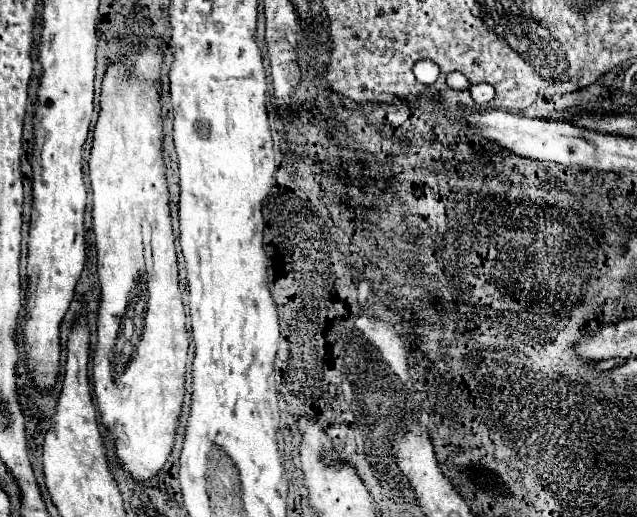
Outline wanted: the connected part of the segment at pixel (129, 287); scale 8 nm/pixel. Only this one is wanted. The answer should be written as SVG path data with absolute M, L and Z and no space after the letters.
M148 38L146 40L146 48L140 50L140 54L132 54L128 60L124 60L122 64L110 64L108 70L106 70L106 76L104 76L104 82L102 82L102 100L100 100L100 116L98 116L98 124L96 124L96 130L94 130L94 146L92 146L92 154L90 154L90 182L92 182L92 220L94 220L94 238L96 238L96 252L98 252L98 282L100 282L100 304L98 304L98 320L96 320L96 334L98 334L98 340L96 340L96 350L94 350L94 394L96 394L96 402L98 402L98 410L100 410L100 416L102 416L102 424L108 428L112 440L114 440L114 450L116 450L116 460L118 464L122 466L122 470L126 470L130 474L130 478L134 482L142 482L146 484L148 480L156 478L162 470L164 470L164 464L172 452L172 446L174 446L174 436L176 436L176 426L180 422L180 414L182 414L182 402L184 402L184 394L186 394L186 388L184 388L184 382L186 382L186 362L188 362L188 346L190 346L190 340L188 340L188 332L186 332L186 314L184 314L184 304L182 304L182 294L180 294L180 288L178 288L178 264L176 264L176 246L174 246L174 234L172 234L172 218L170 218L170 200L168 200L168 184L166 184L166 176L164 176L164 160L162 160L162 118L160 118L160 90L162 90L162 84L160 84L160 70L162 70L162 60L164 60L164 54L160 52L160 46L158 46L158 40L156 38Z

